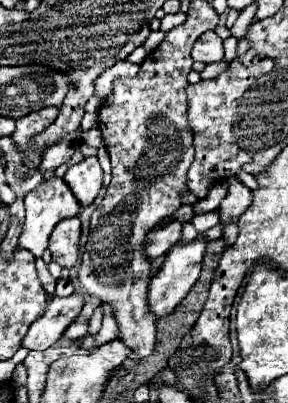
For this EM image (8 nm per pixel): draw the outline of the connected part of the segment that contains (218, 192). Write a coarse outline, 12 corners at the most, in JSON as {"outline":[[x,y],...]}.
{"outline":[[226,181],[214,185],[193,205],[195,215],[218,209],[227,194]]}

